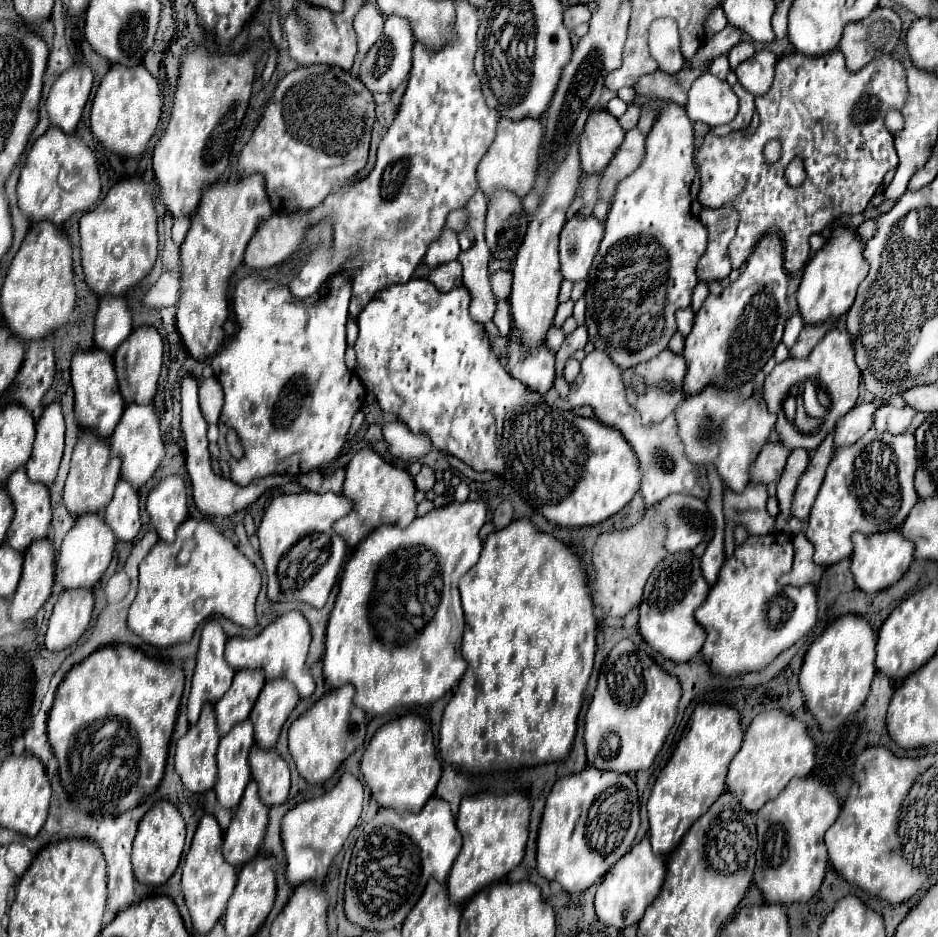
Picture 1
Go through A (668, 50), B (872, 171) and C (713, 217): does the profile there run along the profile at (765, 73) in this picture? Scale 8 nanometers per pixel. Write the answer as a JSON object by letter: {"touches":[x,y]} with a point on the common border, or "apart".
{"A":"apart","B":{"touches":[773,78]},"C":"apart"}

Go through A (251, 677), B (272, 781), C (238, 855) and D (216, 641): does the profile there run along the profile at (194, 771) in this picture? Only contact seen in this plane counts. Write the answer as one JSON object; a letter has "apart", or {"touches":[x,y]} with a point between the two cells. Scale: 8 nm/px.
{"A":{"touches":[215,720]},"B":"apart","C":"apart","D":{"touches":[200,712]}}

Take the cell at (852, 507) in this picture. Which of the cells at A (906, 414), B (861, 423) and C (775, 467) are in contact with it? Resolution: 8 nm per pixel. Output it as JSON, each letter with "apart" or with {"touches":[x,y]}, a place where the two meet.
{"A":{"touches":[889,431]},"B":{"touches":[854,442]},"C":"apart"}

